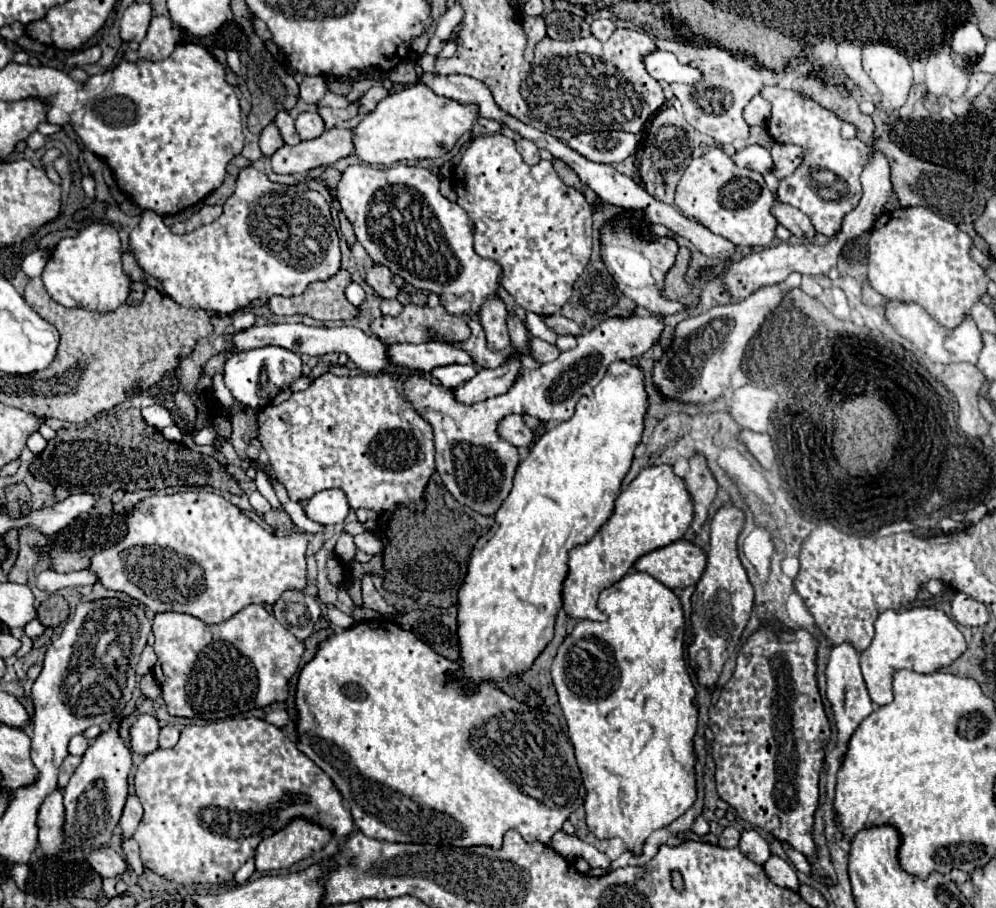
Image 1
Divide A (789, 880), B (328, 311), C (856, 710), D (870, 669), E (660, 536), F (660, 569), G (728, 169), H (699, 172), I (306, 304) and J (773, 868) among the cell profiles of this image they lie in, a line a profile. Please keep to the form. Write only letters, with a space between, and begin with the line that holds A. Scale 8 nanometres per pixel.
A J
B I
C
D
E
F
G H

